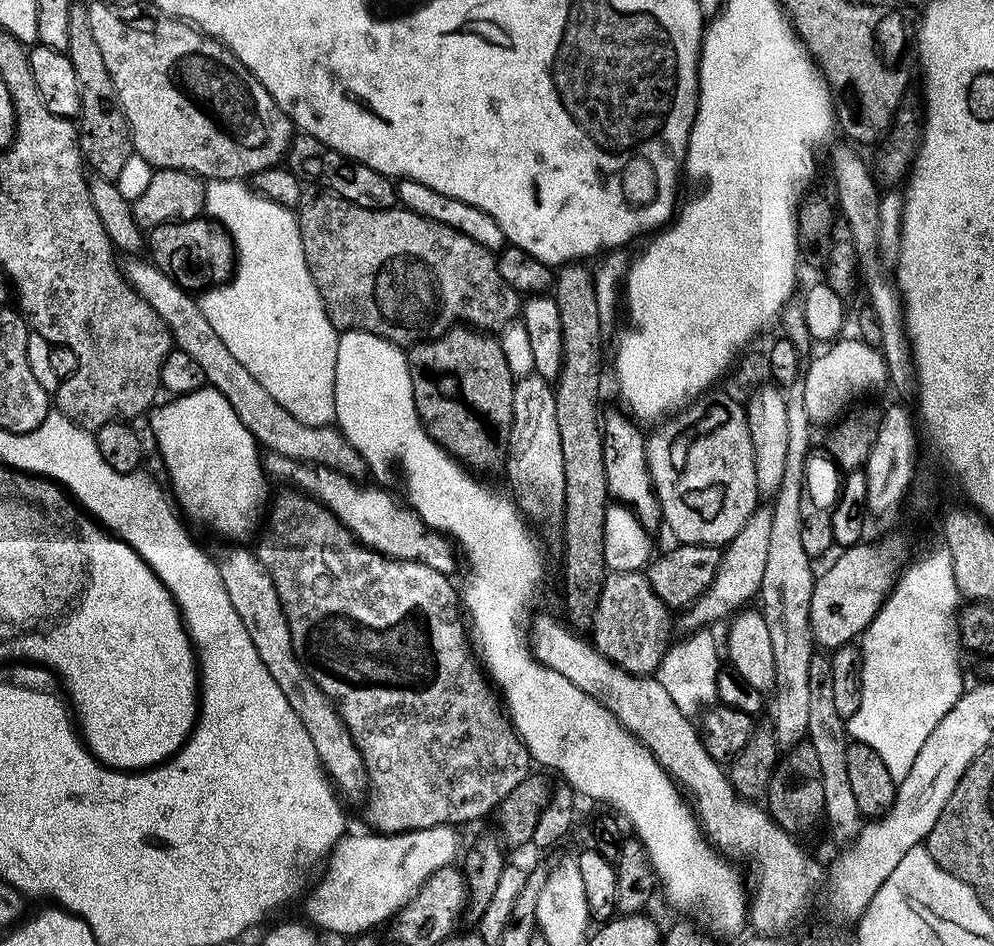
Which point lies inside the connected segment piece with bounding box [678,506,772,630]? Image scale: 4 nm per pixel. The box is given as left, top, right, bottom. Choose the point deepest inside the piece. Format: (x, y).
(742, 564)

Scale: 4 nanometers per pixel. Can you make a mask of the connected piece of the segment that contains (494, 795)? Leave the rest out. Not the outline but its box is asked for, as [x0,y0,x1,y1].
[258,490,534,834]

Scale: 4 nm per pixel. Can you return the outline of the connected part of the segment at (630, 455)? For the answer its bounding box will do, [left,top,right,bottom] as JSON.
[603,413,663,530]

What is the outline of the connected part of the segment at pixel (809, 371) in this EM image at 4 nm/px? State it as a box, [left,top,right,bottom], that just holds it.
[803,338,888,425]

